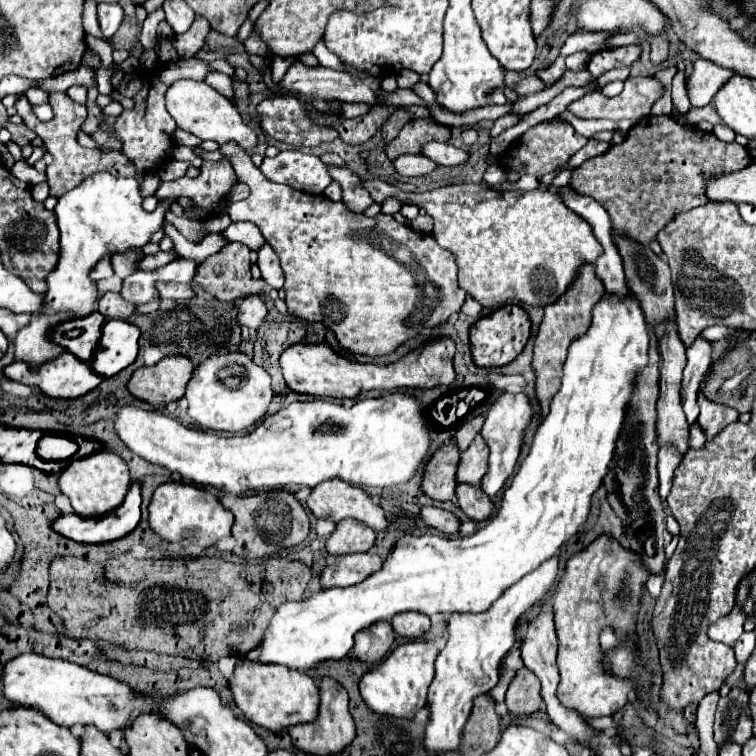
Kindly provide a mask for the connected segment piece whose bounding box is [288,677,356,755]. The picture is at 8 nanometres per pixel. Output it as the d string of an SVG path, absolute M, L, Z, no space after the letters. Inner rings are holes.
M322 677L320 681L320 707L318 707L318 717L310 723L300 723L300 725L292 725L288 729L292 743L306 751L306 753L318 753L318 755L326 755L326 753L338 753L342 751L346 745L350 745L350 741L354 739L354 719L348 711L348 693L346 689L342 689L342 685L338 685L336 681L332 681L332 677Z

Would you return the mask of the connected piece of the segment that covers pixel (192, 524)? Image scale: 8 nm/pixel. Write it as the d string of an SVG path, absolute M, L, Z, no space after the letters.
M164 483L154 491L152 501L148 505L148 525L152 533L156 533L164 541L180 543L184 547L186 545L210 547L220 539L230 537L234 515L228 509L224 509L214 495L210 495L204 489L198 489L196 485Z

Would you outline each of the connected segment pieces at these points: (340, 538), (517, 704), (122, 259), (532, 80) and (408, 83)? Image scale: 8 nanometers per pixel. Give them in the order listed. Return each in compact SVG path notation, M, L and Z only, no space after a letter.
M344 519L336 525L334 533L326 541L326 551L330 555L344 555L344 553L364 553L368 551L376 541L374 529L368 525L354 521L354 519Z
M522 667L516 671L516 677L512 679L506 691L506 705L508 705L508 711L516 717L532 715L542 707L540 681L530 669Z
M128 249L128 251L124 251L124 253L112 255L114 275L118 275L118 277L124 279L126 275L134 273L134 271L136 271L136 263L138 263L138 259L140 259L142 255L144 255L144 253L142 253L140 249Z
M526 77L526 79L522 79L522 81L516 83L514 93L520 95L520 97L526 97L526 95L532 95L532 93L540 93L540 91L544 91L546 87L548 87L548 85L542 83L538 77Z
M402 69L396 75L396 80L399 88L411 89L420 80L420 75L409 69Z

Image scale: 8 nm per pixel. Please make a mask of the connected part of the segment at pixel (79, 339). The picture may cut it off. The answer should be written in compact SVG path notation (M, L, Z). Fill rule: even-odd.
M92 313L84 319L72 319L72 321L60 323L54 329L52 339L58 345L66 347L76 357L80 357L82 361L90 361L94 355L94 349L100 341L104 321L106 319L100 313Z

